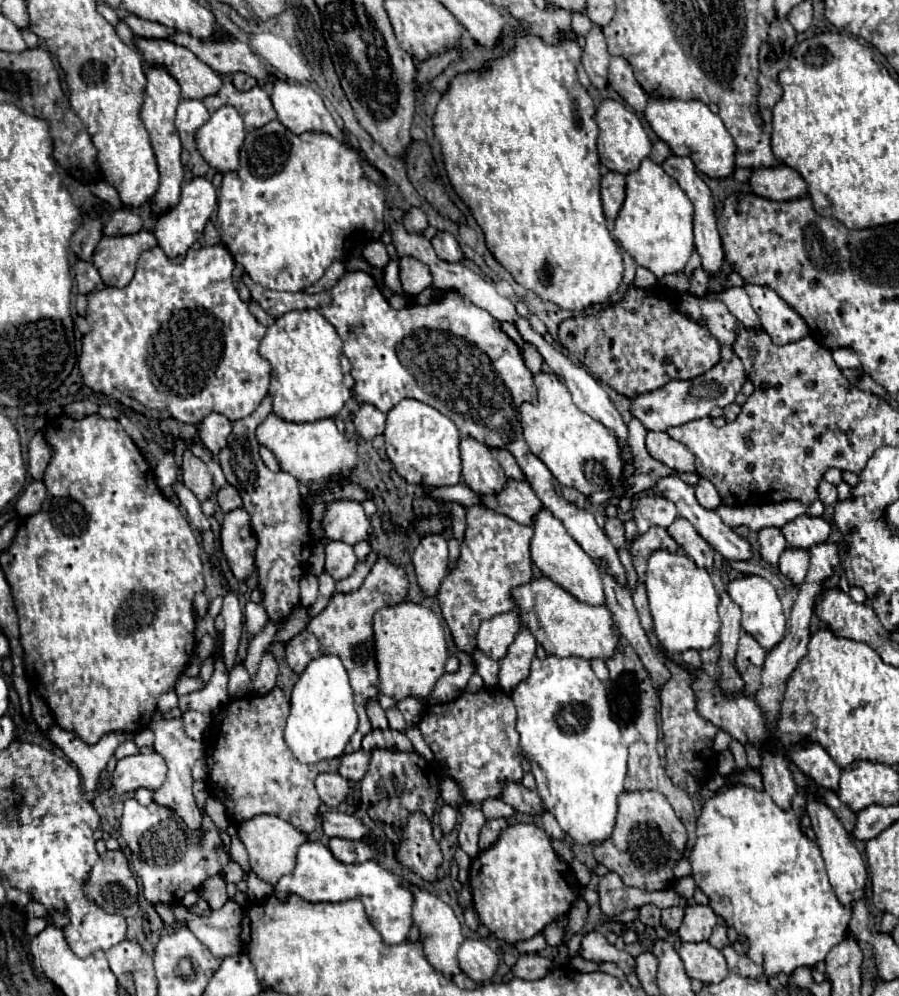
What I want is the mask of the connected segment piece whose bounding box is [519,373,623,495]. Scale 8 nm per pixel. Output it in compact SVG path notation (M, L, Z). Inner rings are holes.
M537 373L535 385L539 391L537 405L523 403L519 407L523 435L531 453L549 467L561 485L575 487L583 495L619 485L623 463L613 433L573 403L569 389L555 373Z

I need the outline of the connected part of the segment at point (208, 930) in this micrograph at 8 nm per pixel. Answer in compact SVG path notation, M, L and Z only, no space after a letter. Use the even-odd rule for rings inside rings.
M227 901L221 909L211 911L207 917L195 915L183 905L175 907L177 921L185 921L187 927L195 933L195 937L215 957L221 957L221 959L239 955L243 951L241 913L243 913L243 909L235 901Z

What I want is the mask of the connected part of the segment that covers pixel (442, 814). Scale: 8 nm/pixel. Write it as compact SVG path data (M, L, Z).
M443 805L441 811L439 811L439 825L443 829L443 835L449 835L453 831L455 819L457 819L457 809L449 807L449 805Z

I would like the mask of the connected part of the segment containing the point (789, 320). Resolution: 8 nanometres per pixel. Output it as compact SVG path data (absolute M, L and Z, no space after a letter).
M745 283L743 289L751 299L751 305L761 321L761 327L769 333L775 345L795 343L809 335L805 319L789 303L785 303L773 289L751 283Z

